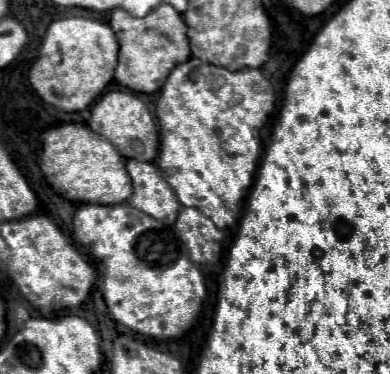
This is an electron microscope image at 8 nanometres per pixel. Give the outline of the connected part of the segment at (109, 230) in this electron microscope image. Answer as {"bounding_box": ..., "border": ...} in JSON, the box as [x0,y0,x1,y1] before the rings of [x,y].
{"bounding_box":[74,200,207,340],"border":[[[127,200],[114,206],[81,205],[74,214],[74,236],[80,244],[90,246],[89,261],[97,273],[98,288],[110,314],[120,324],[154,340],[178,338],[190,330],[202,308],[207,289],[202,272],[188,254],[182,252],[182,242],[174,228],[132,208]]]}

